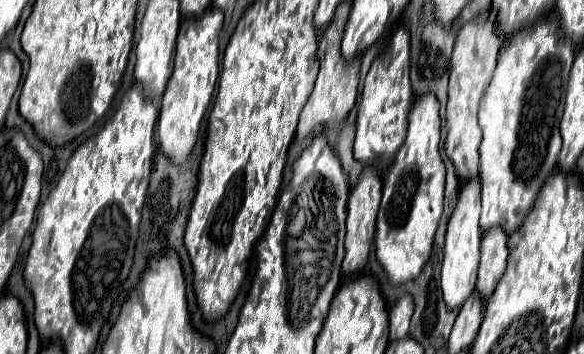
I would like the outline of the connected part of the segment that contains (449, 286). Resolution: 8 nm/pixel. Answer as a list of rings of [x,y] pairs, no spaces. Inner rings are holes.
[[[477,178],[467,180],[457,198],[457,206],[449,218],[445,232],[445,248],[443,248],[443,268],[441,268],[441,290],[449,310],[463,306],[469,294],[475,290],[477,266],[479,266],[479,244],[481,244],[481,228],[479,228],[479,210],[481,210],[481,182]]]

